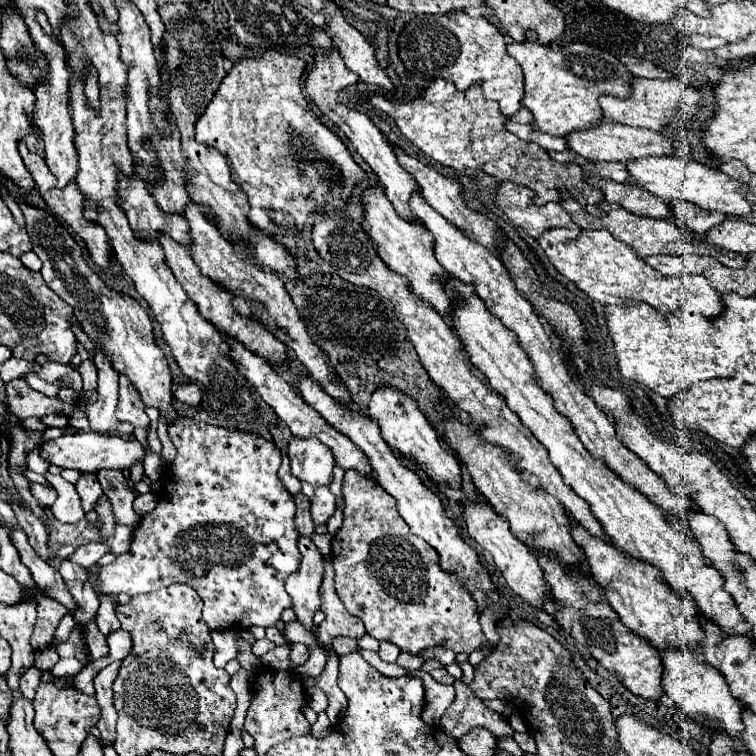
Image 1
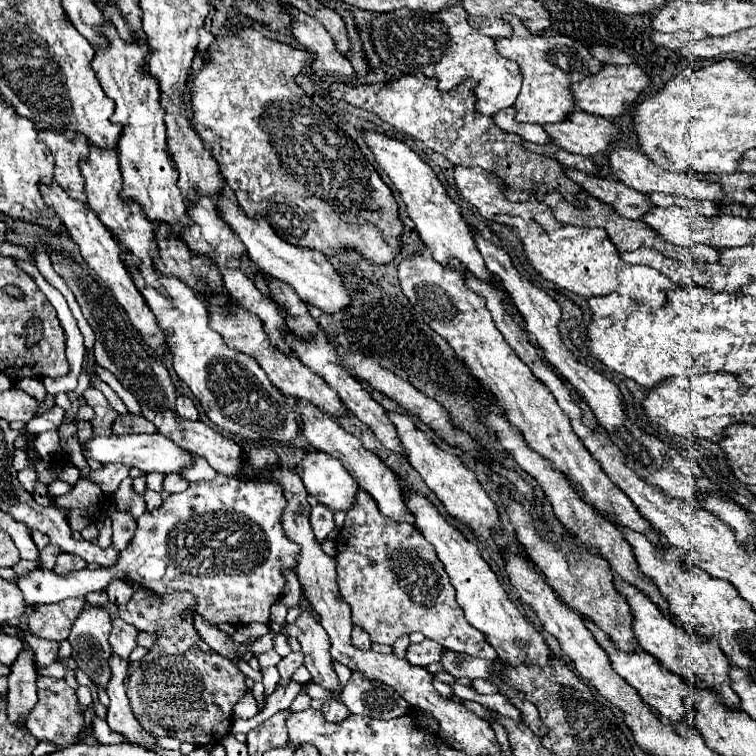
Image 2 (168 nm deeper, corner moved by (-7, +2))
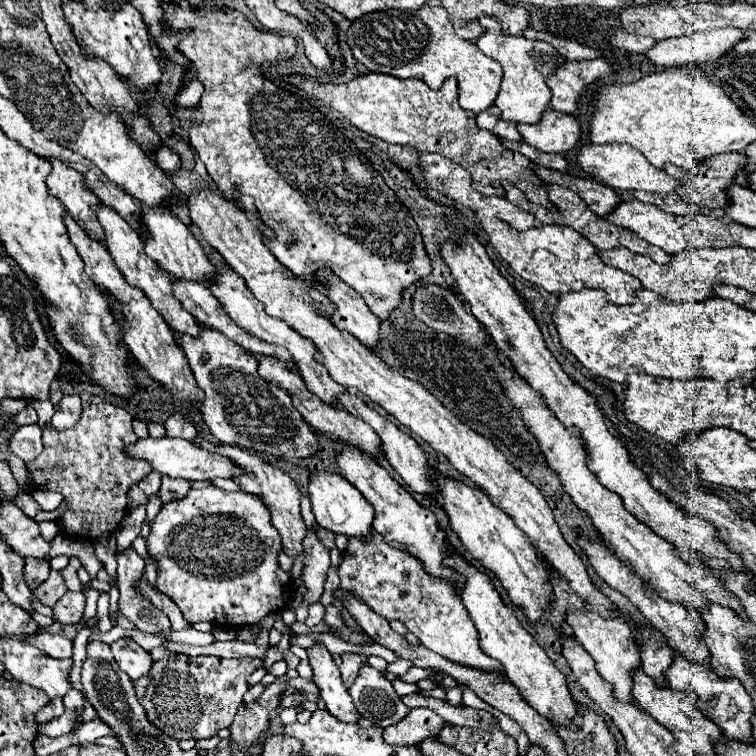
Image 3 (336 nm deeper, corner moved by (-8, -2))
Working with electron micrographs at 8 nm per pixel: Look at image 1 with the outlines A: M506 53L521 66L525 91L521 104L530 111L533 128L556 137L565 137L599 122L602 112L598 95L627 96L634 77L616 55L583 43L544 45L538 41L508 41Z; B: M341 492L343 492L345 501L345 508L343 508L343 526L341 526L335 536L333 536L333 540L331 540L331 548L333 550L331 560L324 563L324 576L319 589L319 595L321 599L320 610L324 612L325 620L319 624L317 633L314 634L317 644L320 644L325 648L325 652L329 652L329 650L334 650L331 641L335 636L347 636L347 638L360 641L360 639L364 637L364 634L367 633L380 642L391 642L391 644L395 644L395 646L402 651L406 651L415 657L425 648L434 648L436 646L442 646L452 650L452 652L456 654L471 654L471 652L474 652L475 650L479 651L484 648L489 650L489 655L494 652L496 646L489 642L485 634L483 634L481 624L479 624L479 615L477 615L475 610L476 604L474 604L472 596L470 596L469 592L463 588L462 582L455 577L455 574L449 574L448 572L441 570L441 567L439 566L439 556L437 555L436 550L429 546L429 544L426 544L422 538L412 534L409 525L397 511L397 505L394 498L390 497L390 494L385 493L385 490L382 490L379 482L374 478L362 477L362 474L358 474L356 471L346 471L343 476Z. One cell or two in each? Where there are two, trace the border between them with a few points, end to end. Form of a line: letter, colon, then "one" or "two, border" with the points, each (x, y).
A: one
B: two, border (331, 560), (333, 589), (344, 607), (362, 621), (366, 632)

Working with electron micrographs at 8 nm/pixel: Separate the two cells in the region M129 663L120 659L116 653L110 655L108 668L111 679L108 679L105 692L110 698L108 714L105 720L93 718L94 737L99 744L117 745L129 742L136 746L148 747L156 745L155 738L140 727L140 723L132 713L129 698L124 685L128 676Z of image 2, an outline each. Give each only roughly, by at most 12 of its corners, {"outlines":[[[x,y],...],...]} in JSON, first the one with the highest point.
{"outlines":[[[116,653],[108,659],[111,679],[105,692],[105,720],[125,742],[156,745],[130,707],[124,680],[129,663]],[[93,718],[94,737],[99,744],[117,745],[125,741],[111,730],[106,720]]]}

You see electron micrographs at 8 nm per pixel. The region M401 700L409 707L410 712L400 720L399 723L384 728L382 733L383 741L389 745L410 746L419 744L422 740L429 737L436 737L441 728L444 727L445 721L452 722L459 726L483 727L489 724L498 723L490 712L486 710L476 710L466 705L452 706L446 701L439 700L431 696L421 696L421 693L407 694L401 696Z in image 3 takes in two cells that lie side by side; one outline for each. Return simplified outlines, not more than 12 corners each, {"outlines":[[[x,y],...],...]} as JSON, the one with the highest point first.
{"outlines":[[[421,693],[400,698],[409,709],[429,708],[459,726],[498,723],[490,712],[452,706]],[[412,708],[384,728],[389,745],[436,737],[445,721],[429,708]]]}

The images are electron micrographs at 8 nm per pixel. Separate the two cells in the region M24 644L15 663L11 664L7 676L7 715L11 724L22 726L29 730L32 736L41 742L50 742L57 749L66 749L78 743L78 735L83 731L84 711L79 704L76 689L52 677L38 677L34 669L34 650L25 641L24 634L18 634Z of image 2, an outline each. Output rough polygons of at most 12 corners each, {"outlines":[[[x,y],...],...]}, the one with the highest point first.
{"outlines":[[[24,644],[7,676],[7,715],[27,729],[38,704],[34,650]],[[38,677],[27,730],[57,749],[78,743],[84,711],[76,689]]]}

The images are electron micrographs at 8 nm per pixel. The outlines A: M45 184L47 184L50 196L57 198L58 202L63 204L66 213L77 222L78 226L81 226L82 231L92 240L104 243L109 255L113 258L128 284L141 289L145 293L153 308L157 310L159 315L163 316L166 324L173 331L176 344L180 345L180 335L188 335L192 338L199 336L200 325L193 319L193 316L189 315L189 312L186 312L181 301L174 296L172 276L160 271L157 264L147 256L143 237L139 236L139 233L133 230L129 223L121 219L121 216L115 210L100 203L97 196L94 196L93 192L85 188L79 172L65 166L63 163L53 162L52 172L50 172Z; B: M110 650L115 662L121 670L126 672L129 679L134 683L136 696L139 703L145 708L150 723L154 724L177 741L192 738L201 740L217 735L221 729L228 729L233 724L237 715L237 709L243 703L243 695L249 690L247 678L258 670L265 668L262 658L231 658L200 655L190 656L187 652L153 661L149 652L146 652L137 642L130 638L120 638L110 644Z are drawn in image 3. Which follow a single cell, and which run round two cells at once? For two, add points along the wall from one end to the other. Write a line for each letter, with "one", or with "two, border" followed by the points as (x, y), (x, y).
A: two, border (100, 203), (96, 213), (97, 219), (104, 230), (104, 243)
B: two, border (153, 661), (148, 669), (148, 673), (141, 676), (134, 683)

